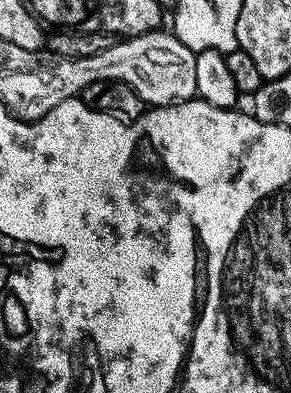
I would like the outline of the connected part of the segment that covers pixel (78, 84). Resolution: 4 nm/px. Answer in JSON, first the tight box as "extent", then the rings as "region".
{"extent":[56,31,196,107],"region":[[[155,31],[142,33],[139,37],[118,39],[112,47],[80,59],[56,59],[56,63],[64,63],[64,84],[61,88],[67,94],[81,95],[88,83],[122,81],[132,87],[136,95],[140,95],[140,99],[150,107],[195,100],[196,61],[194,50],[184,47],[184,43],[180,43],[180,39],[170,31]]]}

